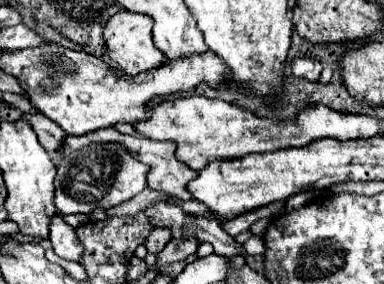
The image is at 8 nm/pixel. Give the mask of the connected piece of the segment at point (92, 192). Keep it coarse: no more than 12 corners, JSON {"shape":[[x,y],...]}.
{"shape":[[121,144],[59,160],[61,214],[113,208],[147,186],[147,164]]}

